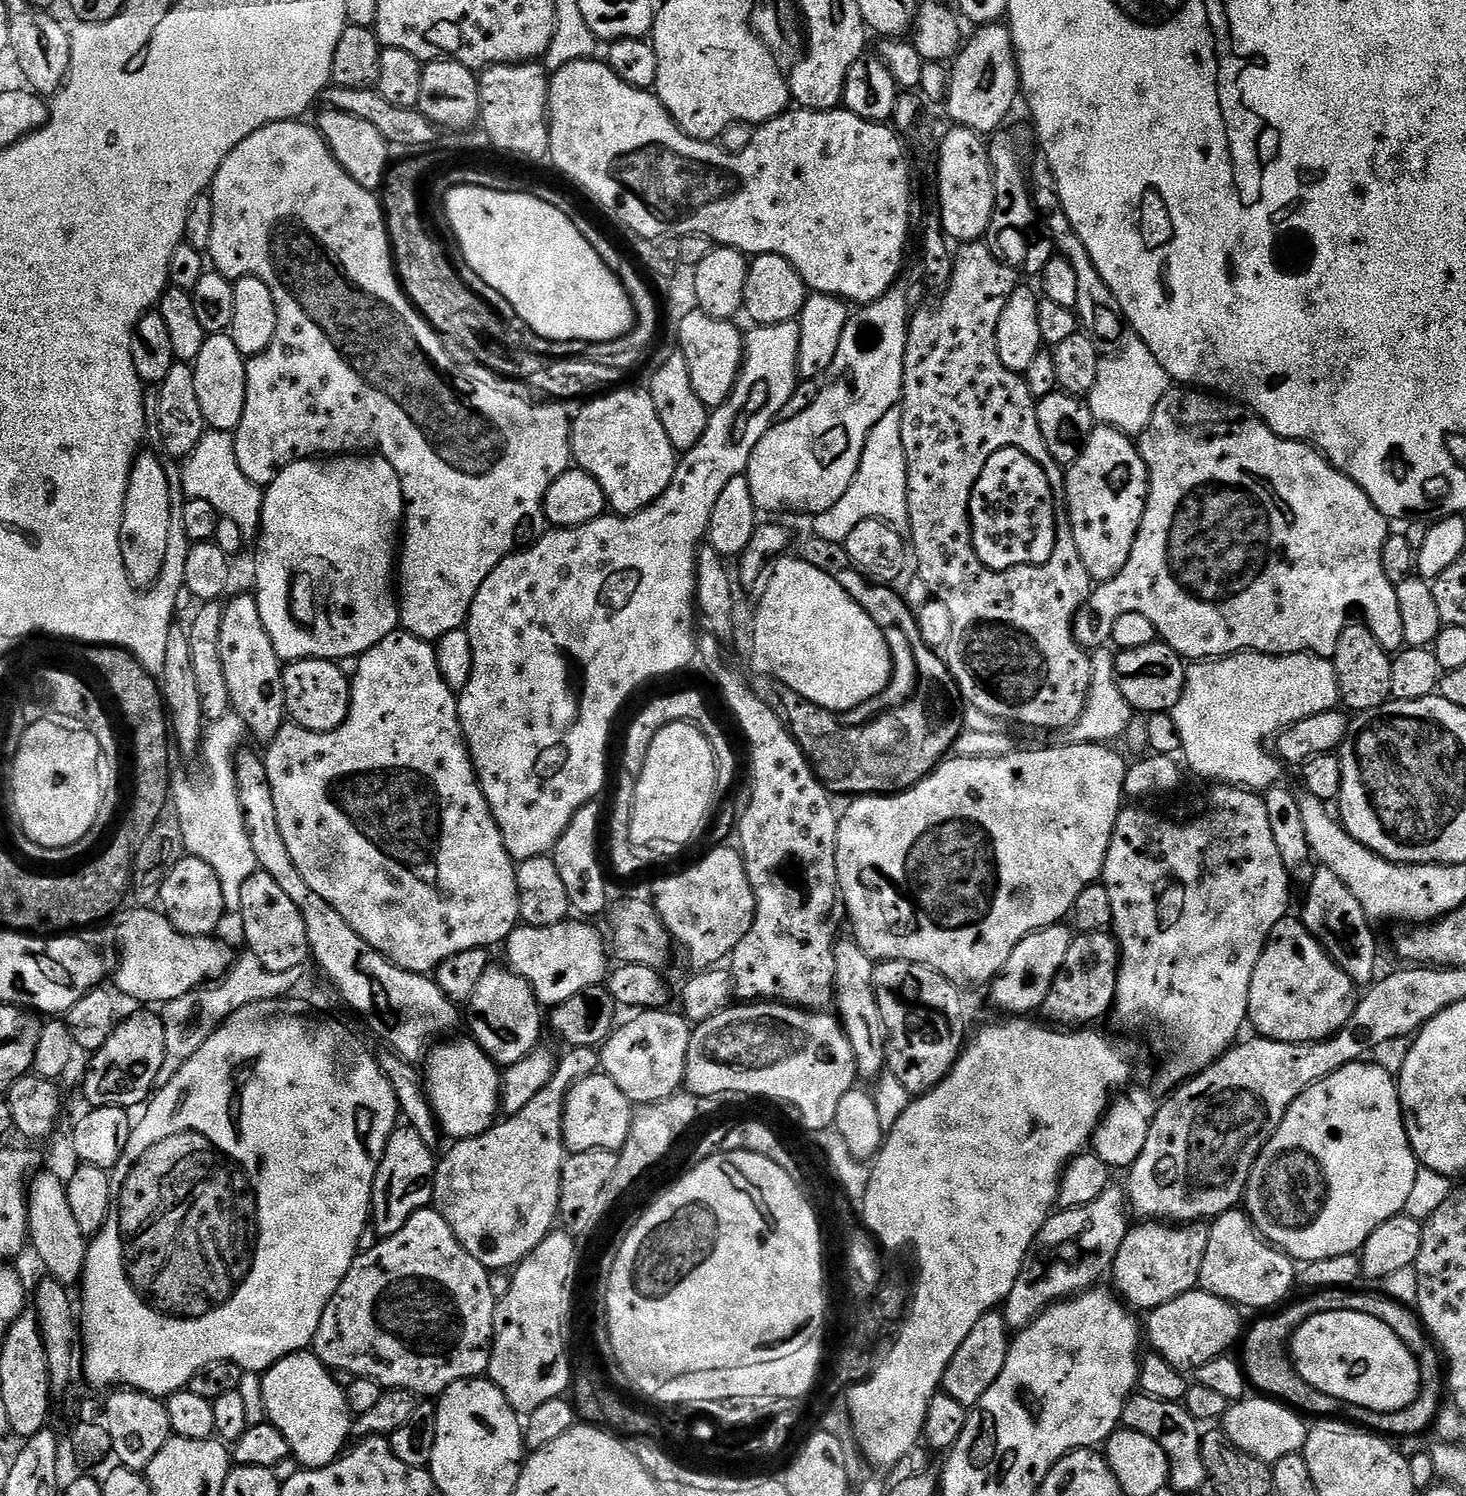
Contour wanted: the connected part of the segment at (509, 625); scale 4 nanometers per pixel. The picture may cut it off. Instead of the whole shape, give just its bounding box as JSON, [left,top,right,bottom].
[456,320,800,861]

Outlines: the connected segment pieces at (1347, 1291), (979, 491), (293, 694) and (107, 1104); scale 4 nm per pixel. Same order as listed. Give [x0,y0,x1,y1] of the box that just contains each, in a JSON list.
[[1242,1288,1446,1438],[964,448,1060,576],[283,660,352,732],[84,1011,166,1110]]

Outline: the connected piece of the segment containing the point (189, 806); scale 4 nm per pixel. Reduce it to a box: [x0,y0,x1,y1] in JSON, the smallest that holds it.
[174,714,258,909]

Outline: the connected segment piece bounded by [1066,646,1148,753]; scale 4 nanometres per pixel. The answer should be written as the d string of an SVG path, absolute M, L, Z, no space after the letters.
M1105 646L1091 653L1092 673L1090 674L1090 694L1080 717L1066 729L1066 740L1069 744L1103 744L1111 745L1124 732L1124 744L1132 752L1143 753L1148 748L1144 720L1132 720L1128 724L1130 709L1122 690L1118 690L1116 681L1116 652Z

